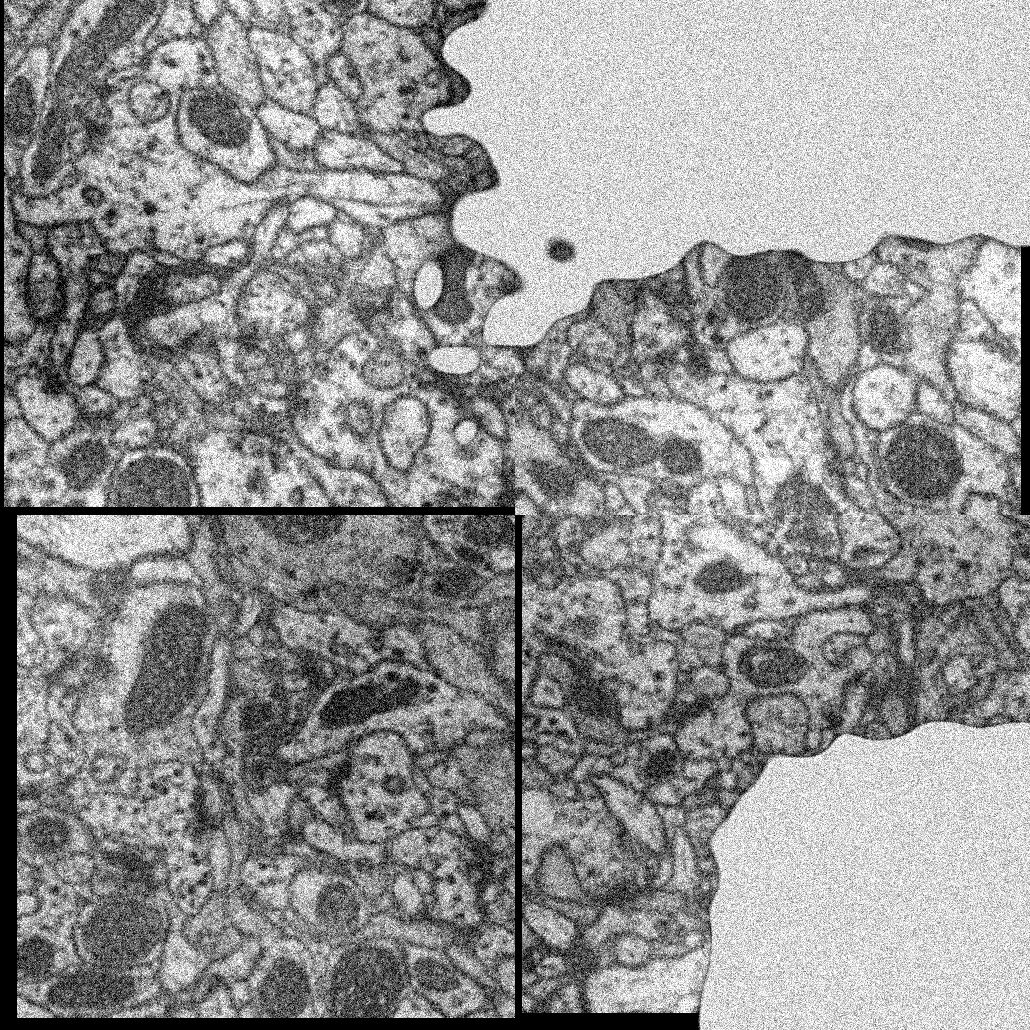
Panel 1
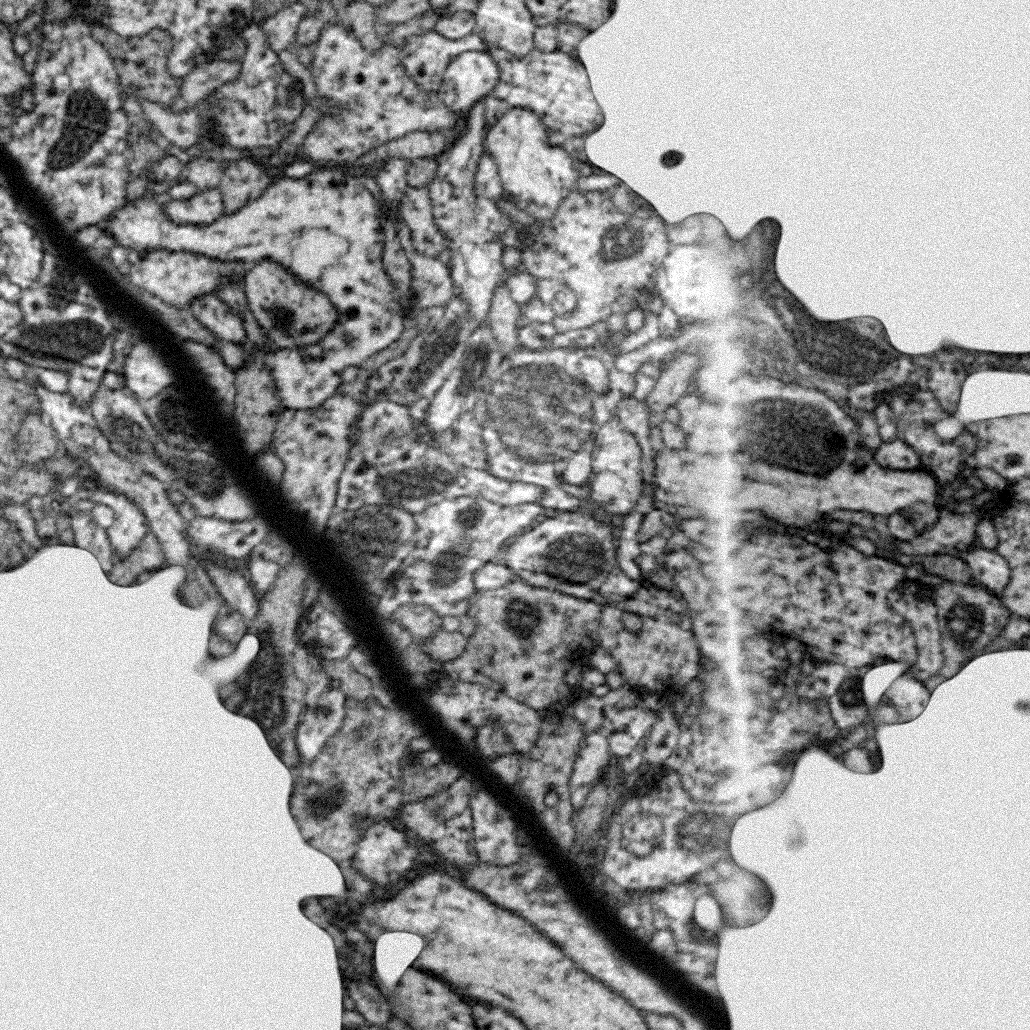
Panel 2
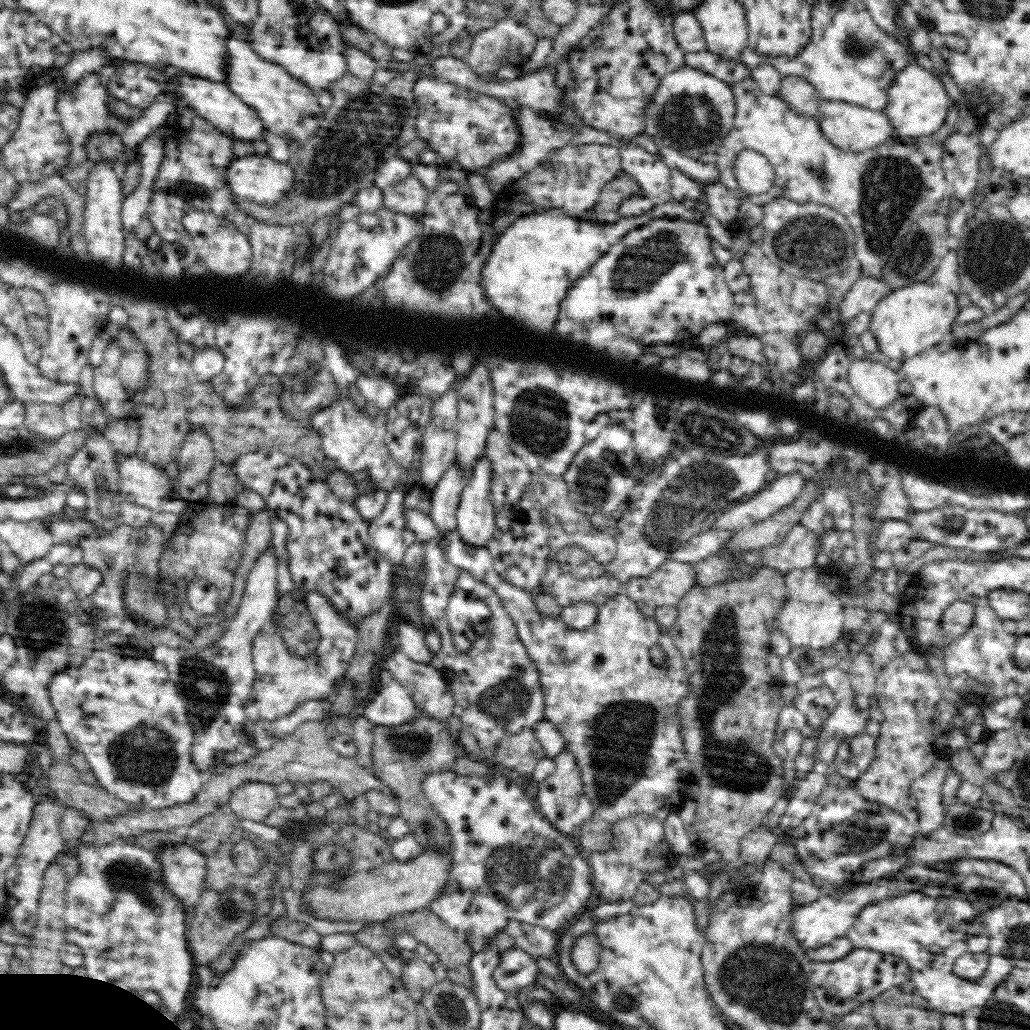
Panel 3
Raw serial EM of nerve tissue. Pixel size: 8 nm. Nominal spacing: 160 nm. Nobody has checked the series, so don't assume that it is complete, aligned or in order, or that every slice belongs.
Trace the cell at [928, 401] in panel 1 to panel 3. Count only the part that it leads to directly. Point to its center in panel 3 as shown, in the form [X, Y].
[849, 127]

